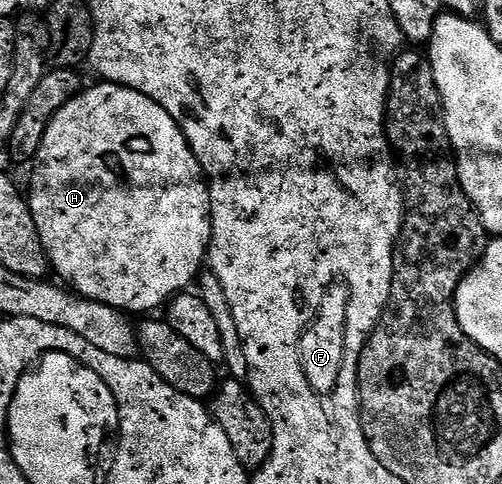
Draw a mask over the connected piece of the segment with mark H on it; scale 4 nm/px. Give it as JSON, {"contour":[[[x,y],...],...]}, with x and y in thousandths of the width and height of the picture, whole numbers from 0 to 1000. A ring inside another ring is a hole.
{"contour":[[[193,169],[187,182],[171,180],[153,200],[133,211],[118,236],[94,260],[94,277],[86,277],[86,293],[74,312],[74,329],[64,341],[66,390],[54,397],[58,432],[70,450],[70,467],[82,486],[82,506],[98,535],[98,552],[108,564],[124,570],[127,585],[155,612],[171,620],[187,620],[199,628],[211,628],[231,636],[235,645],[257,647],[289,645],[281,649],[305,649],[311,636],[327,638],[347,612],[371,601],[376,585],[394,576],[404,548],[416,525],[416,502],[424,490],[424,461],[420,459],[420,401],[416,376],[408,368],[408,353],[400,337],[388,326],[365,269],[293,194],[277,194],[269,186],[245,180],[243,174]]]}

